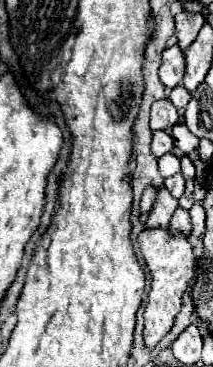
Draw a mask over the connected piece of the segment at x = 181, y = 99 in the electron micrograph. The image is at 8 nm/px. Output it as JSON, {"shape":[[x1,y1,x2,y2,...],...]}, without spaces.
{"shape":[[177,85,171,93,169,93,169,97,167,97,175,107,177,107,177,111,179,111,179,115,183,117,183,113,185,113,185,107,187,107,187,103,189,103,189,99,191,99,191,93,183,87,183,85]]}

